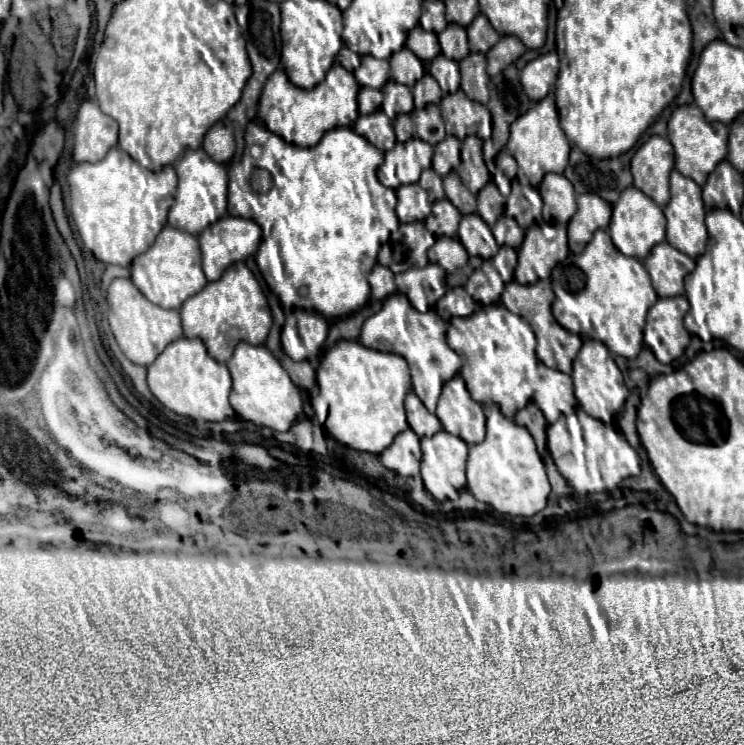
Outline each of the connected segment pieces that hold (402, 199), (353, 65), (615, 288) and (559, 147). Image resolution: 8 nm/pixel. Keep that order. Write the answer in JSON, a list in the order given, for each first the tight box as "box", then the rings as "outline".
[{"box":[396,184,430,222],"outline":[[[408,184],[398,188],[396,196],[398,196],[396,214],[400,222],[421,221],[430,214],[428,194],[418,184]]]},{"box":[336,46,361,72],"outline":[[[346,46],[342,47],[342,50],[338,52],[338,58],[336,58],[348,72],[352,72],[352,70],[356,70],[361,64],[361,57],[354,53],[350,52],[350,48],[346,48]]]},{"box":[552,230,658,358],"outline":[[[598,230],[594,238],[590,240],[590,244],[584,248],[584,252],[568,254],[568,258],[552,270],[552,288],[556,294],[556,300],[552,304],[552,314],[562,328],[578,336],[588,336],[588,338],[604,342],[612,354],[618,354],[624,358],[638,356],[642,348],[642,330],[644,330],[646,314],[650,306],[658,300],[658,296],[650,284],[650,276],[644,264],[638,258],[624,256],[612,244],[606,230]]]},{"box":[508,94,570,189],"outline":[[[554,94],[546,96],[544,100],[536,102],[530,112],[526,112],[524,116],[520,116],[512,126],[510,126],[510,140],[508,140],[508,154],[514,156],[514,160],[518,162],[518,166],[522,168],[522,172],[528,176],[530,186],[538,189],[540,180],[544,178],[544,174],[548,172],[556,172],[562,174],[566,164],[568,164],[568,154],[570,154],[570,142],[566,138],[566,134],[562,132],[560,124],[558,124],[558,112],[556,112],[556,104],[554,104]]]}]

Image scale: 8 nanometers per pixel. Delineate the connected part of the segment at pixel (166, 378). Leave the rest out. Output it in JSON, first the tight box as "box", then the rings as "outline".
{"box":[148,338,236,422],"outline":[[[180,338],[172,342],[150,366],[148,366],[148,386],[150,392],[172,412],[180,416],[190,416],[192,420],[204,422],[222,422],[226,418],[234,418],[236,412],[228,402],[228,394],[232,388],[230,372],[224,362],[214,360],[204,342],[194,338]]]}

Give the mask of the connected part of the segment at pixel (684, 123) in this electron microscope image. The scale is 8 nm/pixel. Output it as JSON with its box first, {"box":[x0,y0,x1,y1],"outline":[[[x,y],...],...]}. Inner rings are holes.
{"box":[668,104,728,186],"outline":[[[694,104],[678,106],[670,120],[668,120],[668,140],[674,146],[676,154],[676,170],[696,184],[704,186],[708,174],[726,158],[726,140],[728,140],[728,126],[720,122],[706,122],[702,112]]]}

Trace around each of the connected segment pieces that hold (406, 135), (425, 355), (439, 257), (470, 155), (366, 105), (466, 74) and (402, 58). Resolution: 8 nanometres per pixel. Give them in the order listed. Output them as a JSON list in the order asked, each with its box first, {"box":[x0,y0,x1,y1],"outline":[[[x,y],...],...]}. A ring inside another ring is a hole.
[{"box":[394,114,414,142],"outline":[[[402,114],[402,116],[396,118],[394,132],[396,132],[396,140],[398,142],[406,142],[406,140],[410,140],[414,136],[414,124],[412,124],[408,114]]]},{"box":[360,294,449,412],"outline":[[[394,294],[394,296],[388,296],[384,300],[384,306],[380,312],[376,312],[374,316],[370,316],[364,322],[362,334],[360,334],[360,342],[364,346],[380,350],[380,352],[400,354],[408,362],[410,374],[412,374],[412,390],[426,404],[426,408],[430,408],[430,412],[436,410],[436,402],[438,402],[442,386],[444,386],[444,380],[440,376],[438,364],[432,356],[432,350],[444,350],[449,321],[440,318],[436,314],[436,310],[418,312],[406,300],[404,294]]]},{"box":[428,236,468,272],"outline":[[[442,236],[429,250],[428,258],[430,263],[440,264],[446,272],[454,272],[466,266],[468,252],[462,248],[462,242],[458,238]]]},{"box":[456,136,490,194],"outline":[[[468,136],[462,142],[462,162],[456,168],[456,174],[462,178],[466,188],[476,194],[484,184],[490,182],[490,172],[486,170],[484,158],[482,158],[482,140],[478,136]]]},{"box":[358,88,382,114],"outline":[[[360,88],[358,94],[358,110],[360,114],[370,114],[374,110],[378,110],[382,104],[382,92],[374,90],[374,88]]]},{"box":[460,52,488,104],"outline":[[[472,52],[470,56],[466,56],[466,60],[460,60],[460,74],[462,74],[460,88],[466,92],[466,96],[480,104],[486,104],[488,102],[486,56]]]},{"box":[390,48,424,88],"outline":[[[402,48],[390,56],[390,72],[394,82],[412,88],[424,76],[424,62],[408,48]]]}]

